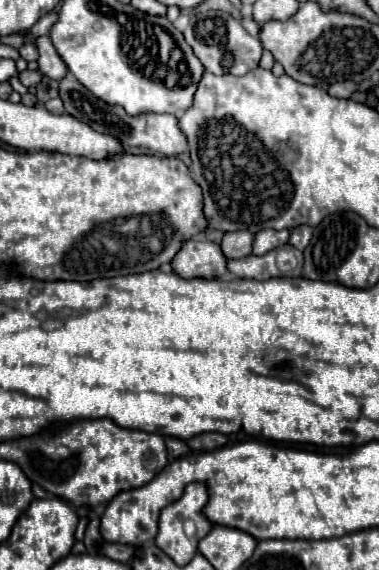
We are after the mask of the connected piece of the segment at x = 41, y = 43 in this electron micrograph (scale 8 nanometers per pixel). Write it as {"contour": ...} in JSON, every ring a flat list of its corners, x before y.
{"contour":[[39,36,33,44,35,44,37,50,39,50,39,60,37,60,37,62,39,62,39,70,41,70,45,76,53,78,53,80,61,80,61,78,67,74,67,66,65,66,65,62,59,58,59,54,55,52,49,36]]}

